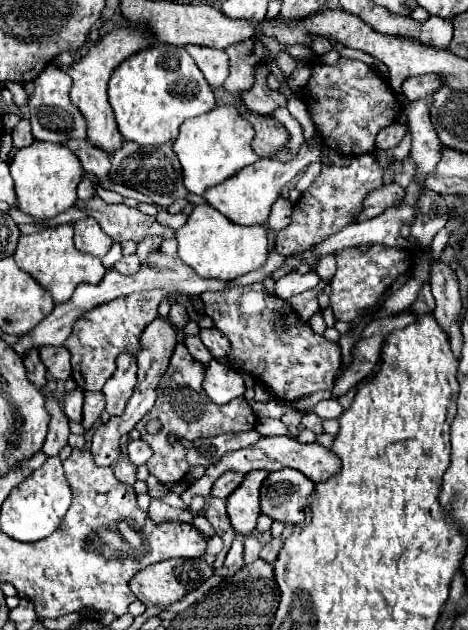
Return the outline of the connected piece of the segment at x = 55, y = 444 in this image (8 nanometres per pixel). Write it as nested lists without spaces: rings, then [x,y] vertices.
[[[46,395],[46,407],[48,407],[48,413],[52,415],[52,419],[50,419],[48,437],[44,441],[42,451],[46,455],[58,455],[58,451],[68,443],[68,435],[70,435],[68,417],[64,415],[60,403],[52,395]]]

